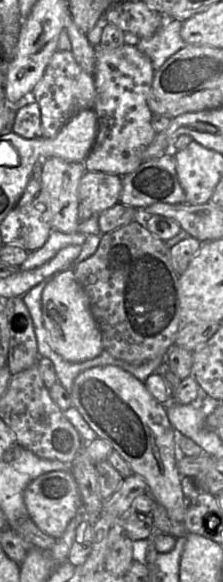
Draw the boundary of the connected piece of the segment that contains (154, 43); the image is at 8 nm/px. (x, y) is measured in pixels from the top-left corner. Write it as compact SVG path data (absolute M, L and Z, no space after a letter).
M167 18L151 37L142 38L137 49L147 55L157 71L172 55L186 46L180 35L183 21Z

